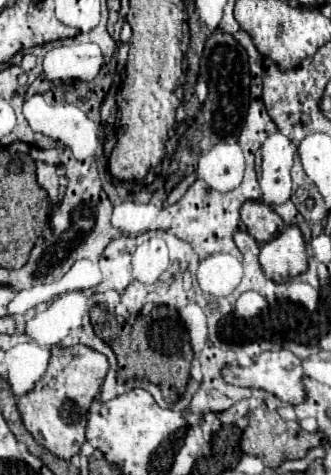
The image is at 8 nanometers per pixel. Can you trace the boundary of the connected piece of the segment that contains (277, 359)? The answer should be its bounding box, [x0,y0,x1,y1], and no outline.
[226,349,306,405]

